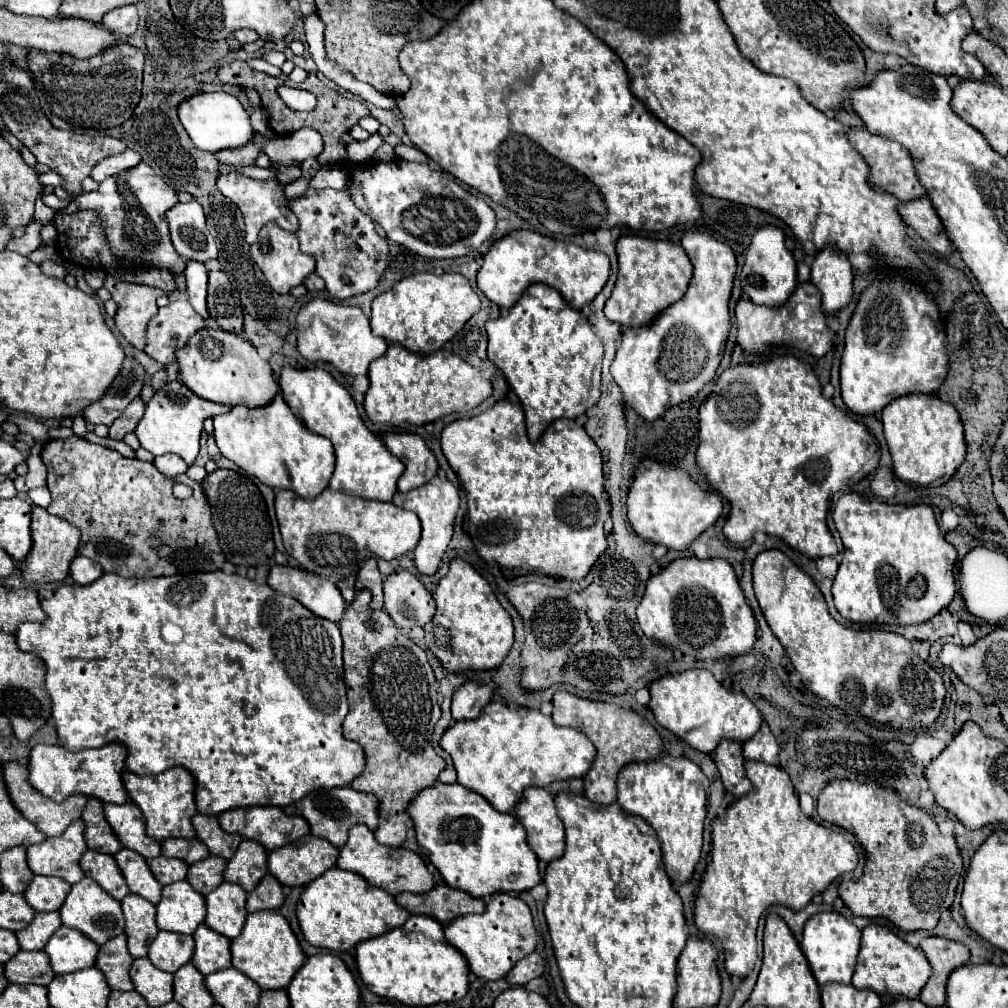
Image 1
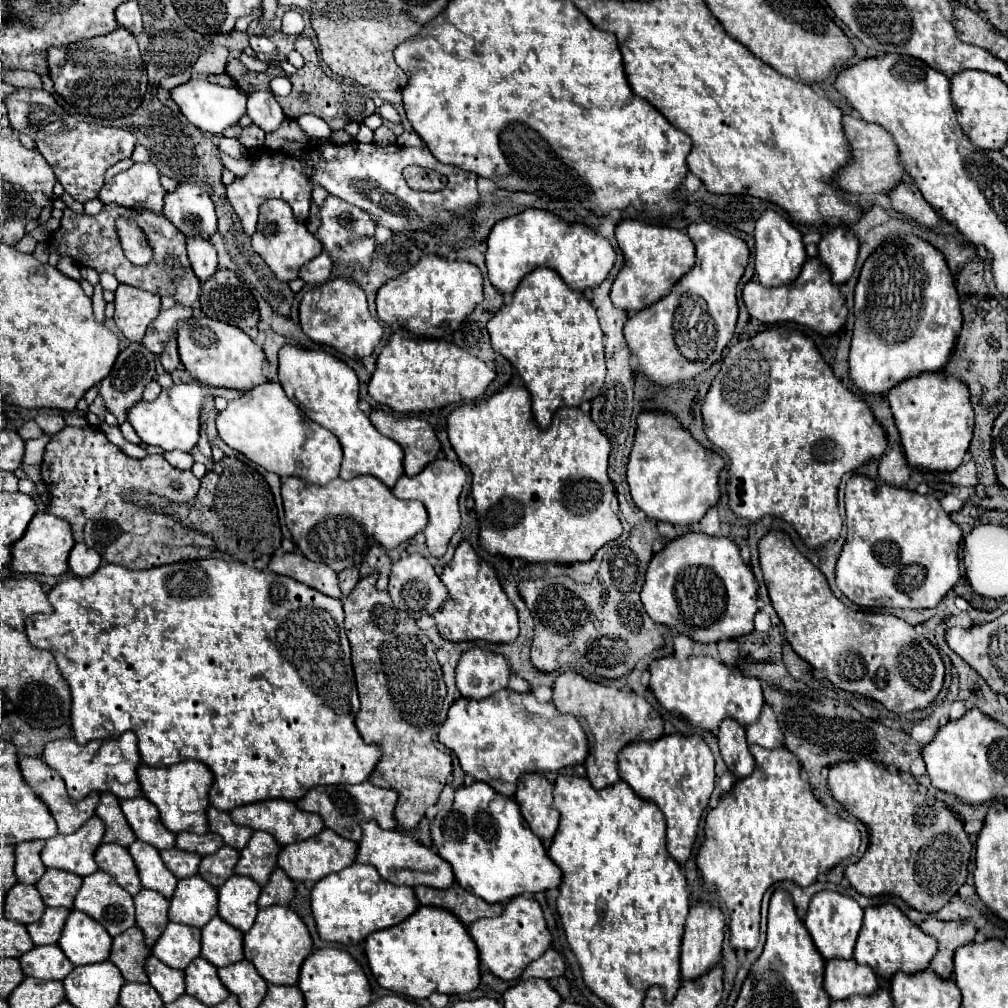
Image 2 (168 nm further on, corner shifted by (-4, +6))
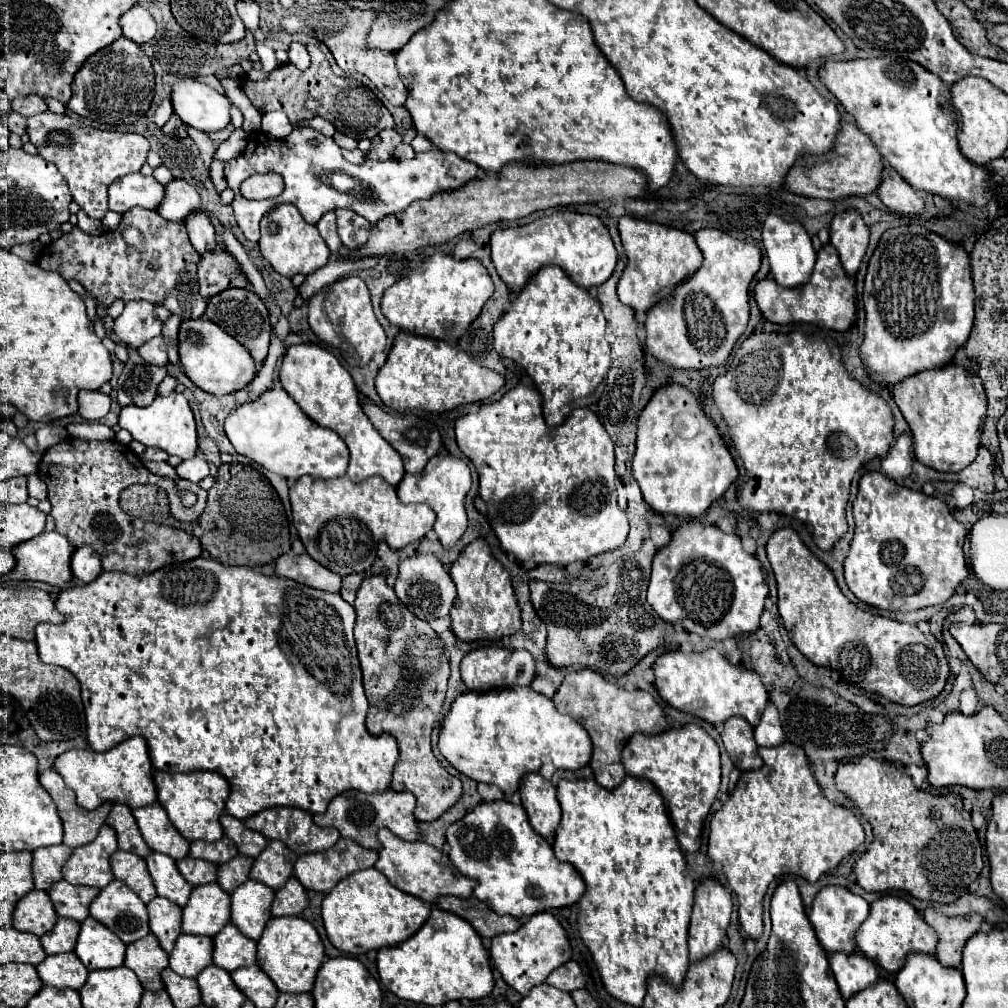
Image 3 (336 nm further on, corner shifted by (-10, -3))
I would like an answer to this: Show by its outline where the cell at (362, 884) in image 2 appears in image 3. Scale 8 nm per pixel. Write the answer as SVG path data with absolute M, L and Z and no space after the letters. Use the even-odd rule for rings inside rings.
M374 867L344 877L322 901L322 921L330 943L350 955L362 955L372 949L398 945L414 935L428 919L432 903L406 895L390 885L390 881Z

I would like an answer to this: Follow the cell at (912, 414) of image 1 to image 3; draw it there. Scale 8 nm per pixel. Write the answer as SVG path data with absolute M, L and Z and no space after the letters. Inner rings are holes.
M950 363L906 377L892 387L892 397L910 425L914 455L922 465L958 473L974 461L980 445L980 427L986 417L986 395L978 377Z

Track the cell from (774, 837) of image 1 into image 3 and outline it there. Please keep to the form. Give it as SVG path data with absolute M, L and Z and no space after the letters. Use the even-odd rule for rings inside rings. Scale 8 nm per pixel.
M782 743L778 747L760 747L760 757L764 765L756 771L748 771L740 775L736 791L722 805L720 811L714 813L710 821L710 839L708 839L708 857L714 865L720 865L720 871L726 879L730 891L734 891L738 899L738 919L748 939L760 939L762 925L762 899L766 895L768 885L776 877L798 875L808 883L816 883L820 875L834 871L844 857L854 853L864 843L864 829L860 819L844 807L832 805L820 791L804 751L792 743Z

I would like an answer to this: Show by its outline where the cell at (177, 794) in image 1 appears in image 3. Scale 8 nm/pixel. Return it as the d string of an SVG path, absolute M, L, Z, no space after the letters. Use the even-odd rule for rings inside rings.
M154 771L154 785L158 791L158 803L166 809L172 825L180 831L186 841L218 841L222 837L220 813L230 793L230 785L222 775L214 771L192 771L192 773L164 773Z

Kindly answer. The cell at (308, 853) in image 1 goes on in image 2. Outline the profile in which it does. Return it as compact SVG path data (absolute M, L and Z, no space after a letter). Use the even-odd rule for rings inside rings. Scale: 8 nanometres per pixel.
M324 828L320 832L320 838L308 838L304 842L296 842L296 844L288 844L282 848L280 856L278 856L278 866L284 868L284 872L294 880L294 882L318 882L320 878L332 874L332 872L340 872L342 868L350 866L356 860L356 852L358 852L358 844L352 840L346 840L342 836L338 836L336 832Z

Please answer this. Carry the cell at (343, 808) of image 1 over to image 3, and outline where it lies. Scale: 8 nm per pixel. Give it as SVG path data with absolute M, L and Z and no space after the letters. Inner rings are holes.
M386 789L384 793L360 793L360 791L344 791L336 795L326 813L314 815L314 823L320 827L336 827L342 837L348 837L352 841L358 841L358 845L366 849L380 849L380 843L376 839L376 831L380 827L390 829L394 835L398 835L404 841L416 841L418 839L418 829L416 829L416 819L414 819L414 807L416 807L416 797L412 793L396 793L392 789Z

